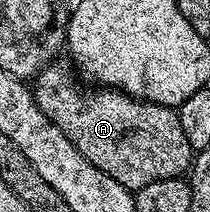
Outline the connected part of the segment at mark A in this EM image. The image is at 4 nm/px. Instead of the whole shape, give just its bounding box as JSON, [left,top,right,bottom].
[33,60,193,191]

